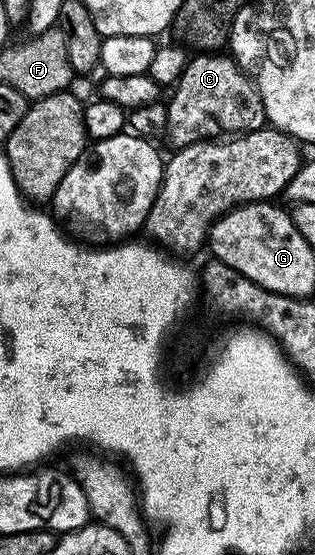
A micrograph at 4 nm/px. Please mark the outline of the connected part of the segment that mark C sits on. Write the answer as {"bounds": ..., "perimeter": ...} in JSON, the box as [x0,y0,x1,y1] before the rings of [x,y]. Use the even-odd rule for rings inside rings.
{"bounds":[164,52,267,148],"perimeter":[[[197,52],[190,57],[183,76],[172,87],[173,95],[167,98],[167,124],[164,137],[169,138],[170,147],[180,148],[196,142],[217,140],[222,136],[246,134],[252,130],[260,130],[267,119],[263,100],[255,88],[255,84],[241,70],[240,64],[225,52]]]}

